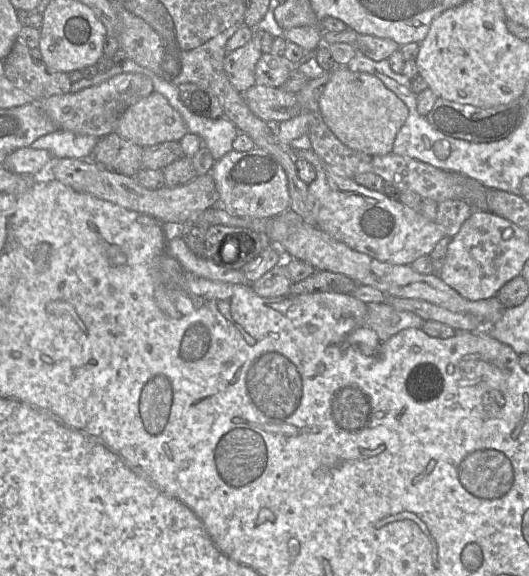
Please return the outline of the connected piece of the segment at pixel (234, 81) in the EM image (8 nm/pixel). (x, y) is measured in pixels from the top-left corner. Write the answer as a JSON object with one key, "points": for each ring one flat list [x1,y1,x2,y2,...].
{"points":[[252,39,244,46,226,54,224,70,234,88,244,93,255,83,255,66,262,56,260,46]]}

